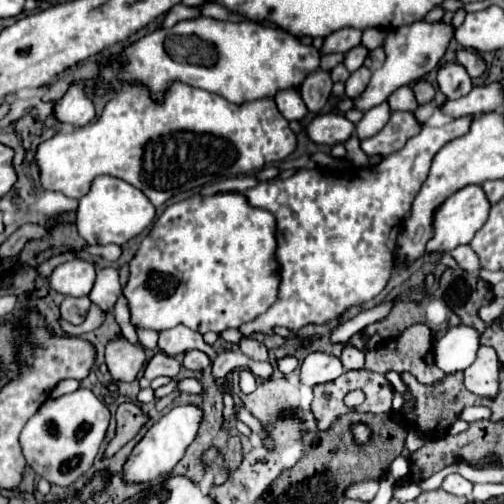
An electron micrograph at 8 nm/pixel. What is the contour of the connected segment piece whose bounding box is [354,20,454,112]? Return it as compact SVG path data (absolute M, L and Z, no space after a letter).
M422 20L388 32L388 38L384 42L386 60L384 60L382 68L378 68L378 70L372 72L372 80L366 86L364 94L360 94L360 98L354 98L354 108L366 112L366 110L382 104L384 100L388 100L388 96L394 90L398 90L400 86L414 84L424 74L428 74L430 70L434 70L440 64L440 60L442 60L442 56L444 56L444 52L448 48L452 32L454 32L452 24L444 24L444 22L428 24L428 22L422 22Z

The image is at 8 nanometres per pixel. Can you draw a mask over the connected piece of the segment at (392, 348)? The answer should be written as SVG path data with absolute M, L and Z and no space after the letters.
M414 324L408 330L404 330L404 334L400 334L394 340L382 342L378 344L374 350L366 352L366 364L364 368L370 372L378 372L384 374L388 370L396 370L396 372L410 372L416 376L416 380L420 384L432 384L432 382L440 382L440 378L444 378L446 374L434 364L434 340L432 340L432 332L428 326L424 324Z

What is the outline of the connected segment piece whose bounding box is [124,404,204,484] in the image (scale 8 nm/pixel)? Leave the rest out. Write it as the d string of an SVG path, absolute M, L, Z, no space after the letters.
M184 404L170 408L158 422L154 422L144 438L132 448L124 462L124 482L128 484L154 484L160 478L168 476L174 466L182 460L188 446L194 442L198 434L198 426L204 418L204 410L196 404Z

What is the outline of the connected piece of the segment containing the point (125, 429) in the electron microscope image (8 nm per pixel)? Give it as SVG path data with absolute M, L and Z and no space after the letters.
M124 402L124 404L118 406L116 420L118 420L118 424L116 424L116 436L106 446L104 458L110 458L112 454L116 454L128 440L132 440L138 434L138 430L146 422L146 414L136 404Z

